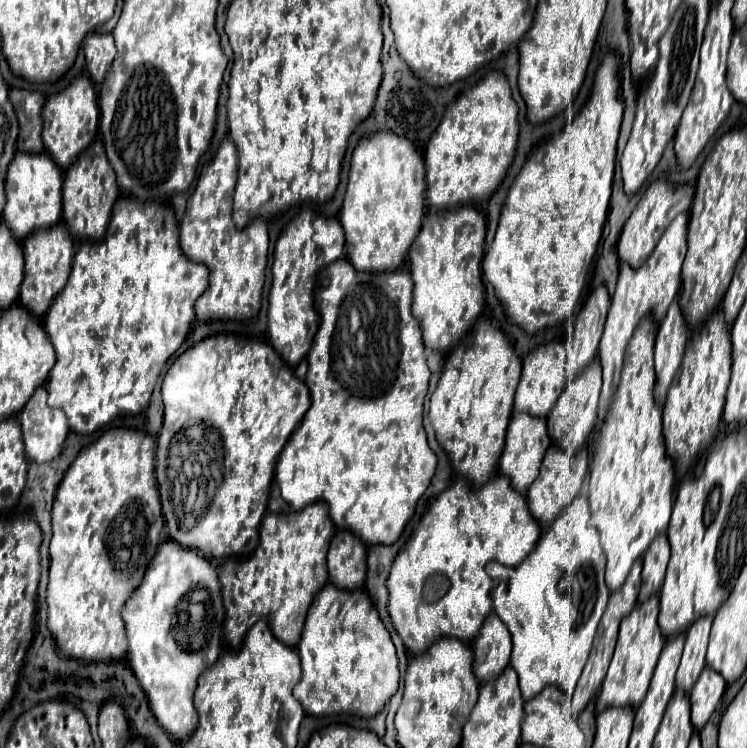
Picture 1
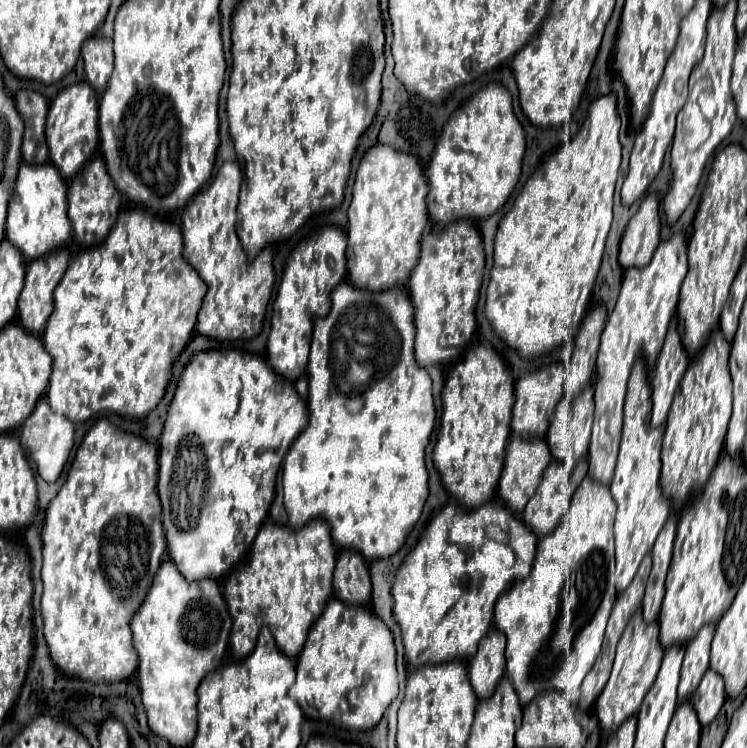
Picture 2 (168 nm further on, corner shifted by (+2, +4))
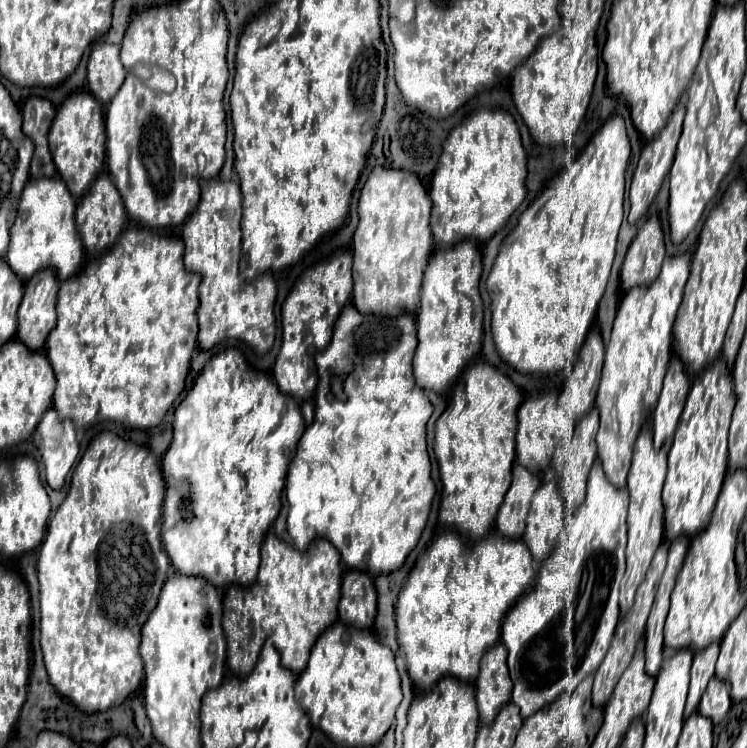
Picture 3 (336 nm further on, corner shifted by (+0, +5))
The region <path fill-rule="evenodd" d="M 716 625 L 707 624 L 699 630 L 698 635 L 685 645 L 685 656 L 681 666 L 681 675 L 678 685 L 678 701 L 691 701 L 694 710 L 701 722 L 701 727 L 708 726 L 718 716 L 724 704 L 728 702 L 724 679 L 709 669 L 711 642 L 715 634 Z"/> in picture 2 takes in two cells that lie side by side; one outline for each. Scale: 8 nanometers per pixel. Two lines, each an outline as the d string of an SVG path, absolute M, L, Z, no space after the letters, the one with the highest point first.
M707 624L699 630L698 635L685 645L685 656L681 666L678 685L678 701L689 701L696 693L704 673L709 670L711 642L716 625Z
M707 670L690 701L696 710L701 727L708 726L728 702L724 679L713 670Z

